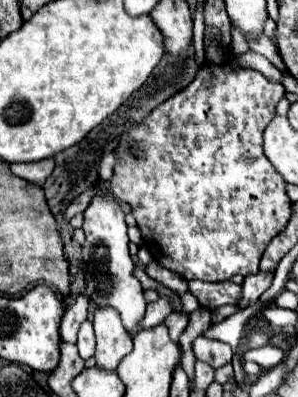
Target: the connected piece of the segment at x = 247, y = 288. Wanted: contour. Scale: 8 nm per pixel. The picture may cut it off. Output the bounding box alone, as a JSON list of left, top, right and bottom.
[238,271,274,307]

